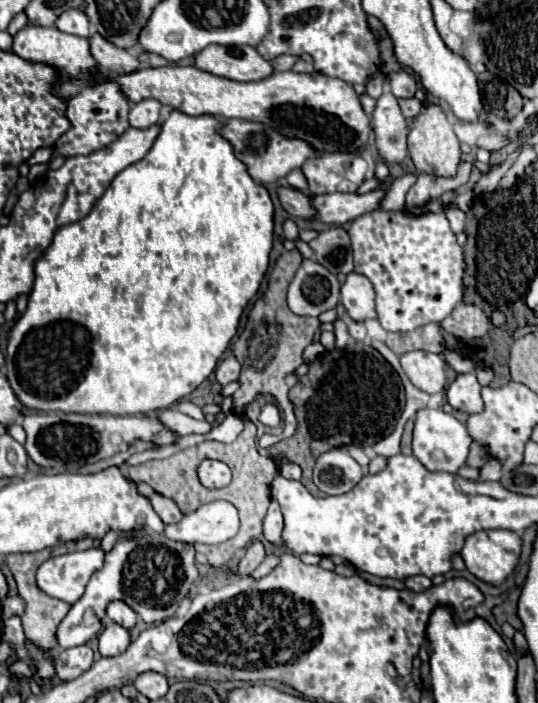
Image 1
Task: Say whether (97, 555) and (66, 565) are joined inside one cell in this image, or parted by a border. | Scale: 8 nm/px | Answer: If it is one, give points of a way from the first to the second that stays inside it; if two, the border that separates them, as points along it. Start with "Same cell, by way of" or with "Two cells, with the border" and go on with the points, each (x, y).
Same cell, by way of (70, 569)

